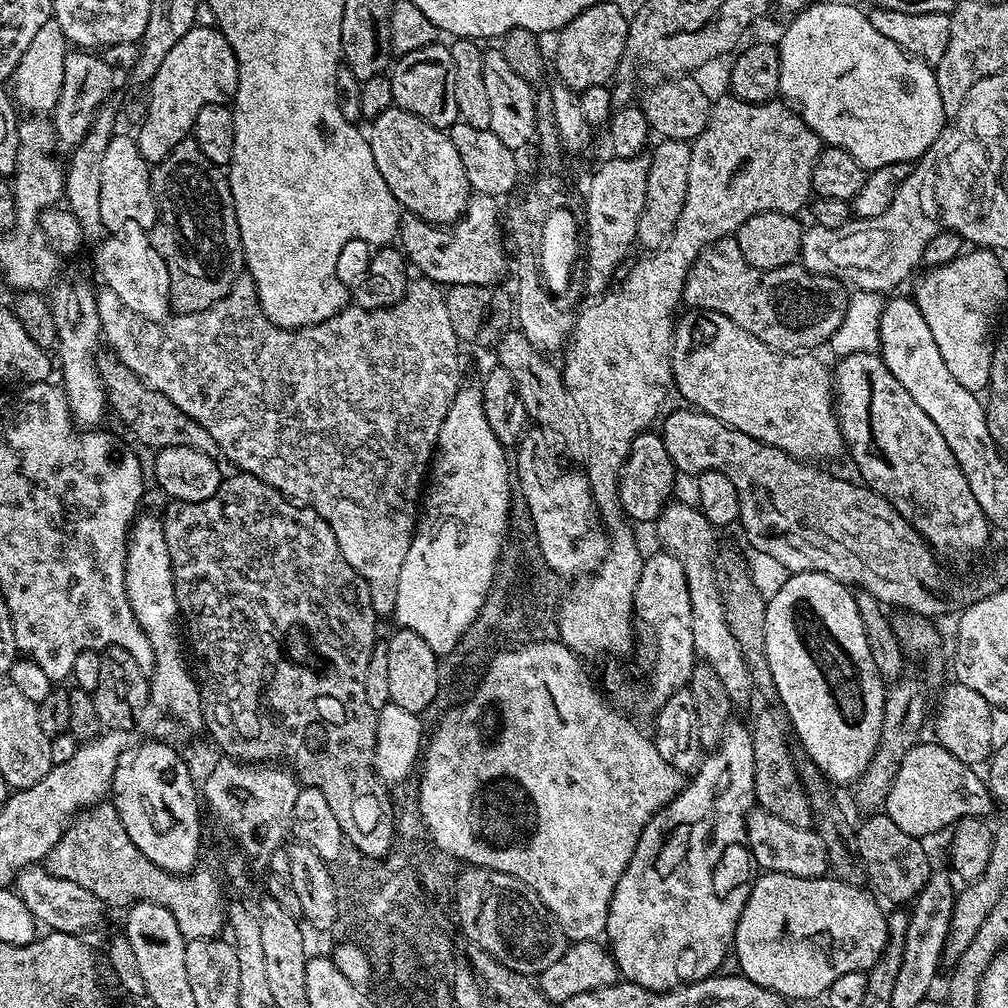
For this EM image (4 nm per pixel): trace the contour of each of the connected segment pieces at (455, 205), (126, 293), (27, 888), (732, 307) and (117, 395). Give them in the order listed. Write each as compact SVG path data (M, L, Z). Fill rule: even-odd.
M395 106L386 109L382 115L371 121L369 128L372 129L367 129L366 135L370 150L374 154L374 162L378 166L378 174L386 178L386 186L390 186L401 209L404 212L412 212L429 224L437 226L455 224L468 209L468 197L473 195L473 191L467 182L466 171L449 133L430 126L422 118Z
M128 230L123 234L109 236L112 237L101 246L96 256L103 283L114 294L118 294L121 304L134 314L157 322L169 319L170 274L166 270L166 262L162 262L158 250L154 250L149 233Z
M29 865L19 871L14 879L14 890L33 914L36 922L43 927L46 925L49 931L83 935L101 922L105 912L104 905L96 895L76 882L69 882L50 874L41 865Z
M725 238L708 245L692 263L688 279L684 281L683 303L688 304L687 307L692 310L722 313L726 318L730 318L730 322L758 338L768 348L774 348L778 352L804 354L809 350L816 350L812 348L818 347L819 344L827 345L834 330L838 330L846 303L846 292L843 290L845 291L833 277L816 276L799 262L775 270L752 268L746 258L742 258L742 250L738 250L735 238Z
M108 354L99 365L100 383L106 404L120 418L125 428L144 446L161 450L168 447L189 447L198 453L216 458L220 453L210 432L196 423L184 411L178 410L170 398L155 392L144 380L139 380L115 354Z

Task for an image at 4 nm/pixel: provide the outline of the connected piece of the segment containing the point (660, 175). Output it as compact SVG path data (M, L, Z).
M661 139L659 143L660 145L656 149L653 147L650 152L646 202L636 223L636 244L644 247L644 250L655 250L667 244L668 235L675 230L678 218L682 214L682 206L686 202L692 149L682 140Z

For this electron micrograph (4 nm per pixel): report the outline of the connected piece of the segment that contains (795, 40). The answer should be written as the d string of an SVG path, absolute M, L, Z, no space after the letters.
M817 2L804 12L797 12L787 24L784 37L778 40L779 95L795 109L811 132L825 145L846 150L865 170L908 164L924 155L946 123L933 65L909 56L890 38L882 38L867 15L852 4Z

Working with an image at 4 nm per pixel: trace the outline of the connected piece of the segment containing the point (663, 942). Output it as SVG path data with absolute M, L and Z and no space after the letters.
M735 722L729 723L724 729L724 739L716 749L709 751L699 761L698 767L691 773L690 779L685 783L683 790L671 800L666 807L642 830L642 838L638 838L638 846L634 846L634 854L622 874L618 878L618 886L612 895L610 902L610 914L608 915L608 931L606 944L613 958L616 959L616 967L619 975L625 981L637 984L643 988L649 988L655 992L668 992L671 988L679 988L685 984L693 984L707 976L715 976L721 971L720 963L729 959L730 949L736 938L738 918L748 901L750 876L748 880L748 864L753 863L751 852L748 851L748 833L744 831L744 822L748 819L749 812L756 804L756 791L754 790L754 746L752 734L747 727L744 728Z

